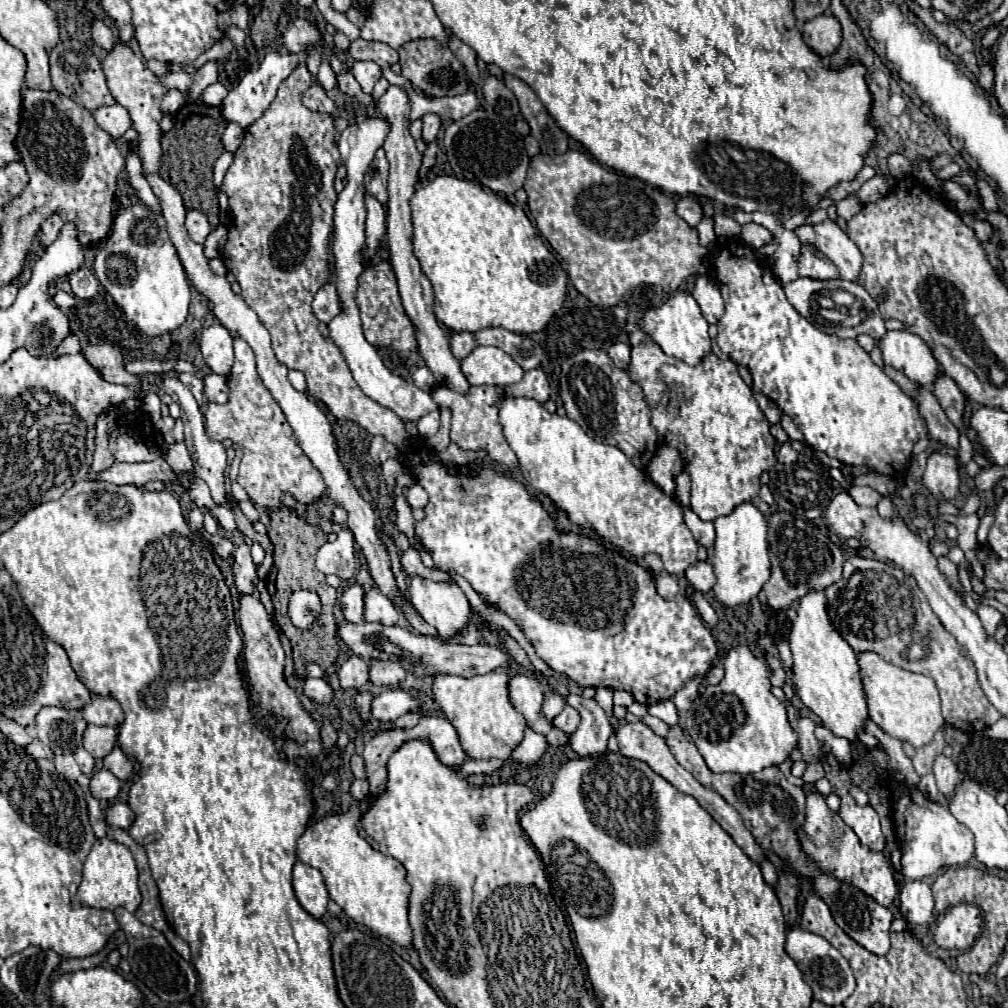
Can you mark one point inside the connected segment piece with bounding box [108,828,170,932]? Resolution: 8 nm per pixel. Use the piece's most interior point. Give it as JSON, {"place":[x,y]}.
{"place":[150,912]}

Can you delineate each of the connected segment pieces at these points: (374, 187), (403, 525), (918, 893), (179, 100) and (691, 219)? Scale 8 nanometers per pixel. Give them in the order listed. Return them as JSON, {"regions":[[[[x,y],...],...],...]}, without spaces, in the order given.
{"regions":[[[[382,148],[376,152],[376,156],[366,172],[364,186],[366,186],[366,192],[370,196],[374,196],[378,202],[382,202],[382,204],[388,202],[388,190],[386,190],[386,186],[388,186],[388,160],[386,160],[386,154]]],[[[398,494],[396,496],[396,500],[394,500],[394,506],[396,506],[396,510],[398,510],[398,530],[400,532],[404,532],[406,536],[408,536],[408,540],[410,540],[410,548],[414,548],[416,550],[416,536],[414,536],[414,518],[412,518],[412,508],[410,508],[410,504],[406,502],[406,498],[404,498],[404,494]]],[[[916,880],[906,882],[900,890],[900,912],[904,914],[908,924],[918,926],[930,926],[936,922],[934,914],[934,898],[930,892],[930,886]]],[[[172,88],[170,92],[166,92],[166,96],[164,96],[164,100],[162,100],[162,110],[164,110],[166,114],[174,114],[184,102],[186,102],[186,100],[184,100],[182,92],[178,92],[176,88]]],[[[694,196],[678,198],[678,200],[676,200],[676,212],[678,212],[690,226],[698,226],[698,222],[700,222],[702,216],[704,216],[700,200],[694,198]]]]}

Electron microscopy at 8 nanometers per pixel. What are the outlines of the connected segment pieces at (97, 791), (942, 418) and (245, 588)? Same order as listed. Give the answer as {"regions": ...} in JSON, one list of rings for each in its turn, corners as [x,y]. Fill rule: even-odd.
{"regions":[[[[98,770],[90,778],[90,790],[98,800],[114,800],[120,792],[120,780],[110,770]]],[[[916,386],[916,396],[914,398],[916,398],[918,412],[924,418],[930,436],[934,440],[944,442],[950,448],[958,448],[958,428],[944,414],[938,398],[922,386]]],[[[240,544],[234,552],[234,564],[232,564],[232,574],[234,574],[234,588],[240,594],[252,594],[254,592],[254,580],[256,580],[256,566],[250,556],[250,546]]]]}

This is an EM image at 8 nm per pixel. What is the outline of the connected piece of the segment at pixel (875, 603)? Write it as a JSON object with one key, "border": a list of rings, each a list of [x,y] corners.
{"border":[[[860,556],[848,558],[844,562],[844,574],[838,580],[838,590],[830,590],[828,614],[840,636],[856,652],[874,650],[904,670],[930,676],[940,692],[946,724],[964,732],[974,732],[984,730],[1000,718],[1000,712],[986,700],[978,684],[974,664],[962,656],[958,640],[942,628],[916,580],[900,568],[890,564],[884,570],[882,562]]]}

